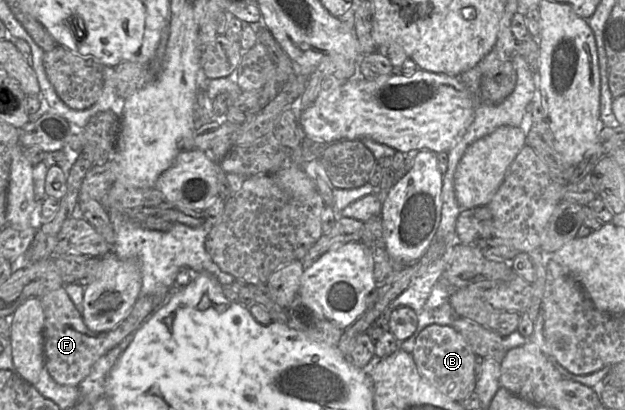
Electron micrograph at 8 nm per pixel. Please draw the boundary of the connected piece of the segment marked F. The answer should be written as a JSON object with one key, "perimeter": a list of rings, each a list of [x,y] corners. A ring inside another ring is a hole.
{"perimeter":[[[63,286],[46,292],[39,299],[44,312],[44,367],[58,384],[65,386],[78,386],[101,356],[128,336],[134,335],[162,303],[162,299],[156,297],[141,297],[130,315],[115,328],[106,332],[93,332],[84,323],[81,313]]]}

